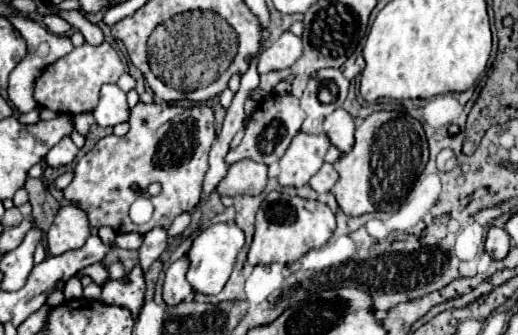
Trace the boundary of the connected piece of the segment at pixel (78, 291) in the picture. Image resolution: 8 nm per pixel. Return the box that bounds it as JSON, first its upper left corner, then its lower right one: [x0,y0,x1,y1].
[64,278,82,300]

